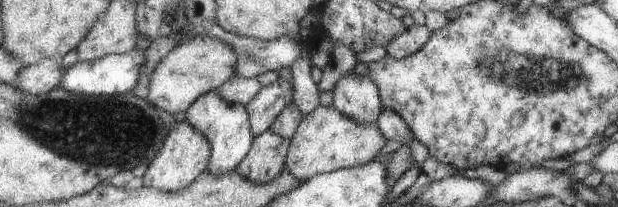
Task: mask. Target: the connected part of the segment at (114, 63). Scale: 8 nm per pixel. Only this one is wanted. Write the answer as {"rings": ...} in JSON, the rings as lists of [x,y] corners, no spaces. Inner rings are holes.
{"rings":[[[131,49],[125,54],[110,54],[101,60],[80,62],[66,69],[58,88],[81,96],[109,96],[129,92],[134,87],[144,51]]]}

